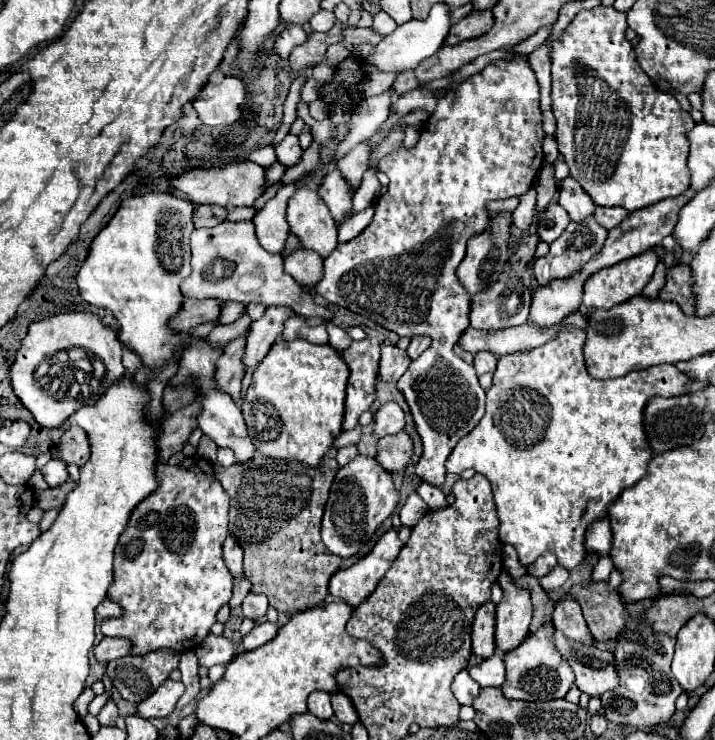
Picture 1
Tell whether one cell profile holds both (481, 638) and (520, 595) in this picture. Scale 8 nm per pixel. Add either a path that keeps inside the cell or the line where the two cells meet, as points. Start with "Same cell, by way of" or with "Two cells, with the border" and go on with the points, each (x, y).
Two cells, with the border (495, 604), (496, 625), (494, 632), (494, 642), (496, 650), (498, 652)

